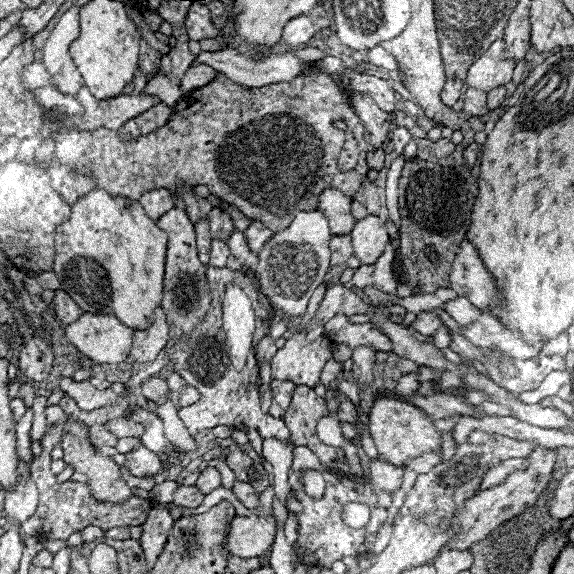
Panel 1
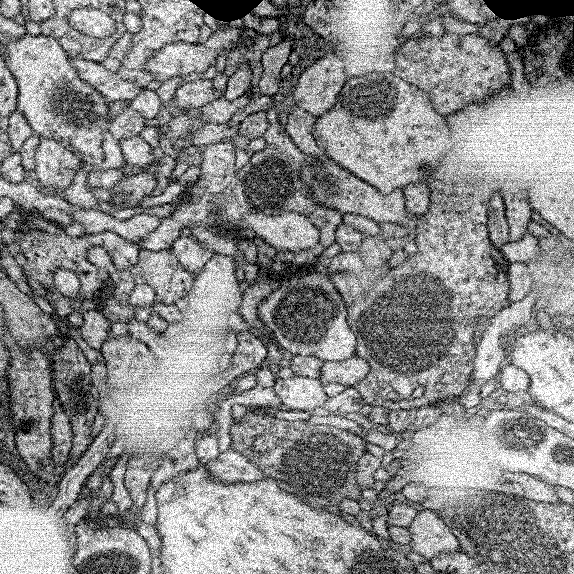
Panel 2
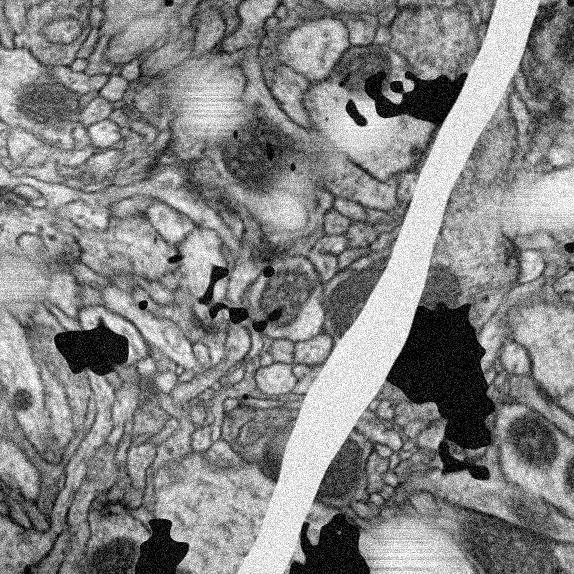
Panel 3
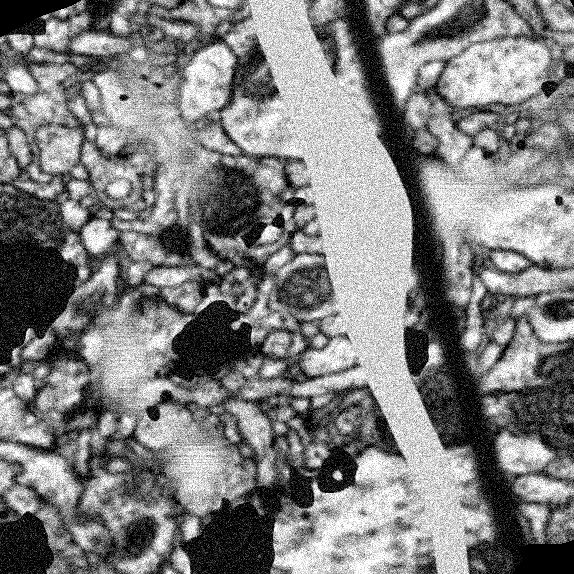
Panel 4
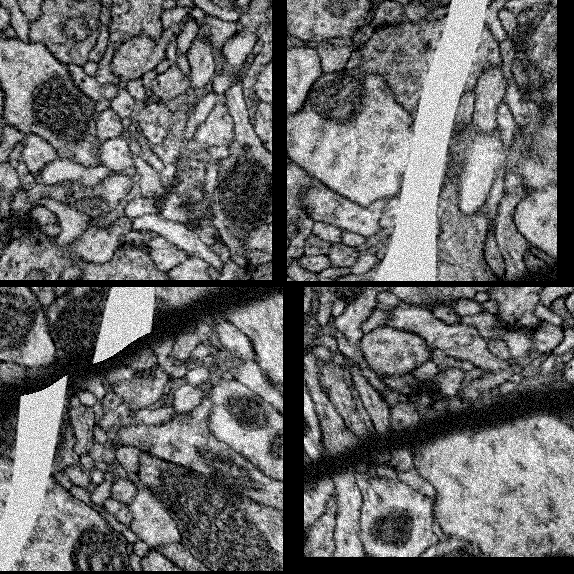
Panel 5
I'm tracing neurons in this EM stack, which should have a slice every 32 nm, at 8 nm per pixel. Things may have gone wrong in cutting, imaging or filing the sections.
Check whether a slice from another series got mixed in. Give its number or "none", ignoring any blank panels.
none

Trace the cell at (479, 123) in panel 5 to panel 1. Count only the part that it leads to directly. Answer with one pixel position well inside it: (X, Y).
(267, 145)

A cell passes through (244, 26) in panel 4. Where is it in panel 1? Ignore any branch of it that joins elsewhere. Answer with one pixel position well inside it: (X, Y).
(66, 310)

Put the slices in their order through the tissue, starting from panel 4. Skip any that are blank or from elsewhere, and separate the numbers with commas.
4, 5, 3, 2, 1

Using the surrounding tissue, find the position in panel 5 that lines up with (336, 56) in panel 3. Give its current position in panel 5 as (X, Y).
(308, 86)

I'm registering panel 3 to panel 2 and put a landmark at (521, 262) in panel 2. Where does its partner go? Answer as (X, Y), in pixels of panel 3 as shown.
(533, 250)

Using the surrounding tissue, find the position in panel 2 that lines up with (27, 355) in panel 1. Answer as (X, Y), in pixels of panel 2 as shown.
(327, 10)

